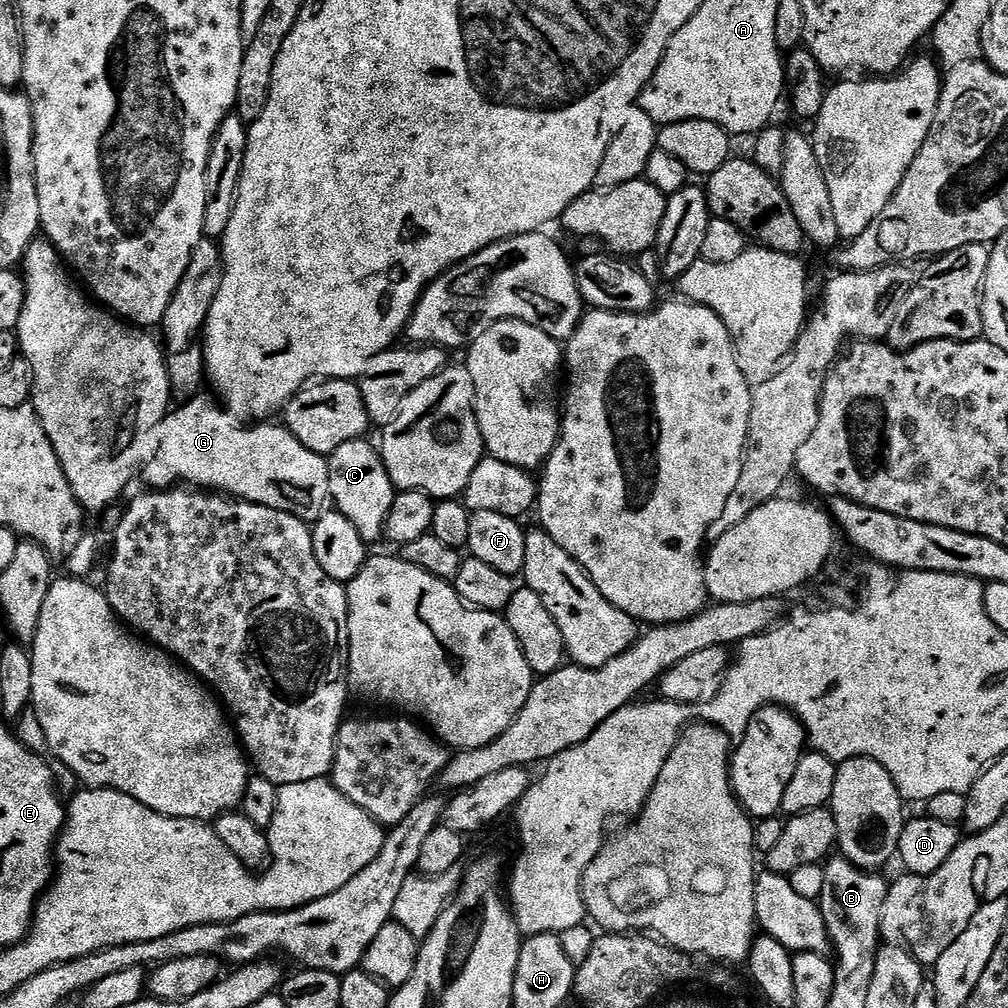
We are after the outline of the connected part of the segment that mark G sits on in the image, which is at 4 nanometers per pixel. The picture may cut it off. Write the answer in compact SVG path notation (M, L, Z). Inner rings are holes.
M204 399L173 407L161 422L160 445L152 461L150 456L142 468L149 489L167 490L181 484L196 490L211 490L251 504L270 506L270 510L289 512L305 522L315 521L329 507L330 478L325 457L306 450L279 423L256 422L245 426L230 418L215 399Z

